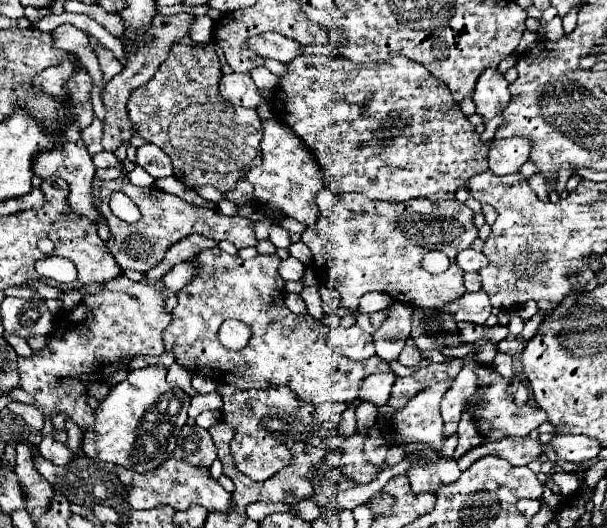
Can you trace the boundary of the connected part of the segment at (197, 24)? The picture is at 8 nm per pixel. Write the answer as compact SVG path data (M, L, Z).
M196 16L188 34L194 44L210 44L214 34L214 20L210 16Z

